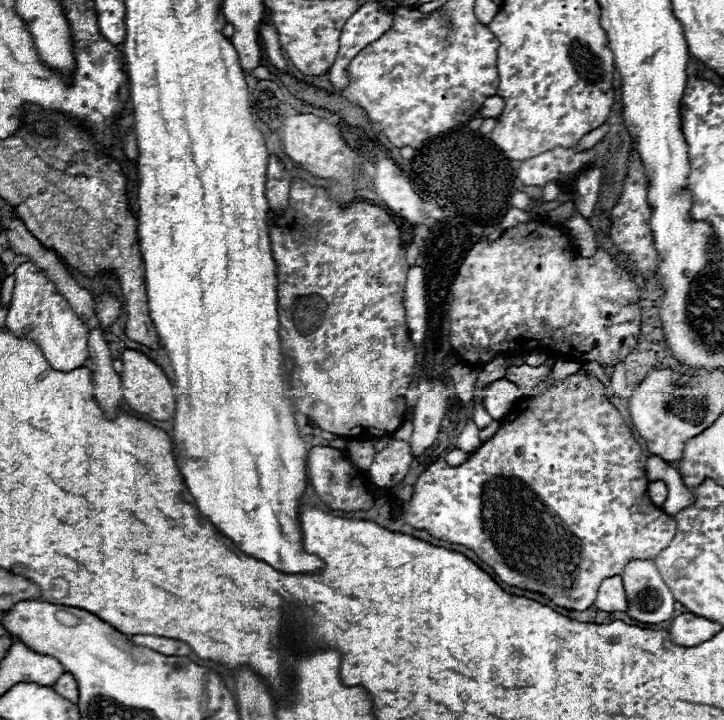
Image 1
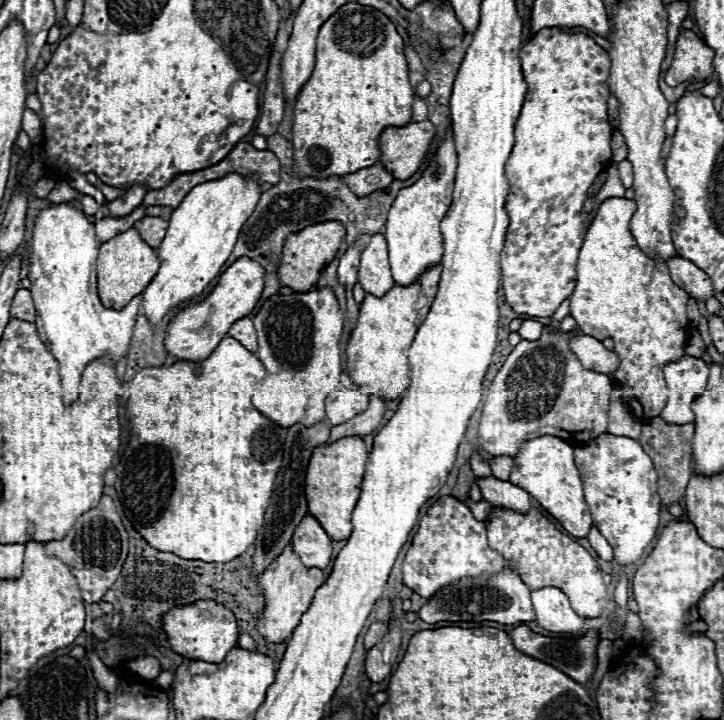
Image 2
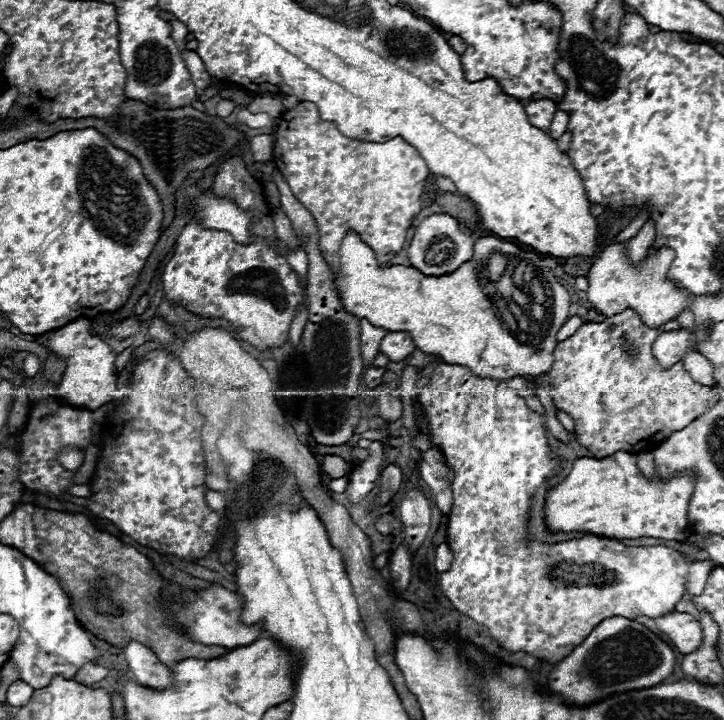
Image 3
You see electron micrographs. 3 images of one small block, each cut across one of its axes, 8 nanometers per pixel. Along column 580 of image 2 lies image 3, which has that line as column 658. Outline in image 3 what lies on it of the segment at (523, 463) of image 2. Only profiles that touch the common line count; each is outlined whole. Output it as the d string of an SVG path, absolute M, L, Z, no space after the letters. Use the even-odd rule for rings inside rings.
M616 452L614 456L608 456L602 460L578 458L574 462L570 474L566 478L562 478L556 486L546 490L542 518L550 532L586 532L586 534L611 539L634 539L649 536L684 542L690 536L690 528L684 528L684 520L686 520L688 500L694 490L692 478L696 478L694 472L688 472L680 478L672 478L666 484L662 484L658 480L658 476L654 476L654 480L646 480L640 474L640 470L636 468L636 456L628 454L628 452Z

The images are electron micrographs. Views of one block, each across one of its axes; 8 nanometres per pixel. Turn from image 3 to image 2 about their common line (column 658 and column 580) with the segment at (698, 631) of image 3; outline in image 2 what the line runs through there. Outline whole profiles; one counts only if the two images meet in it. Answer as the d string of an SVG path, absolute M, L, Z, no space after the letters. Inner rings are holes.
M548 586L532 592L532 606L536 612L536 622L550 632L574 634L584 624L584 618L572 610L568 596L558 588Z

